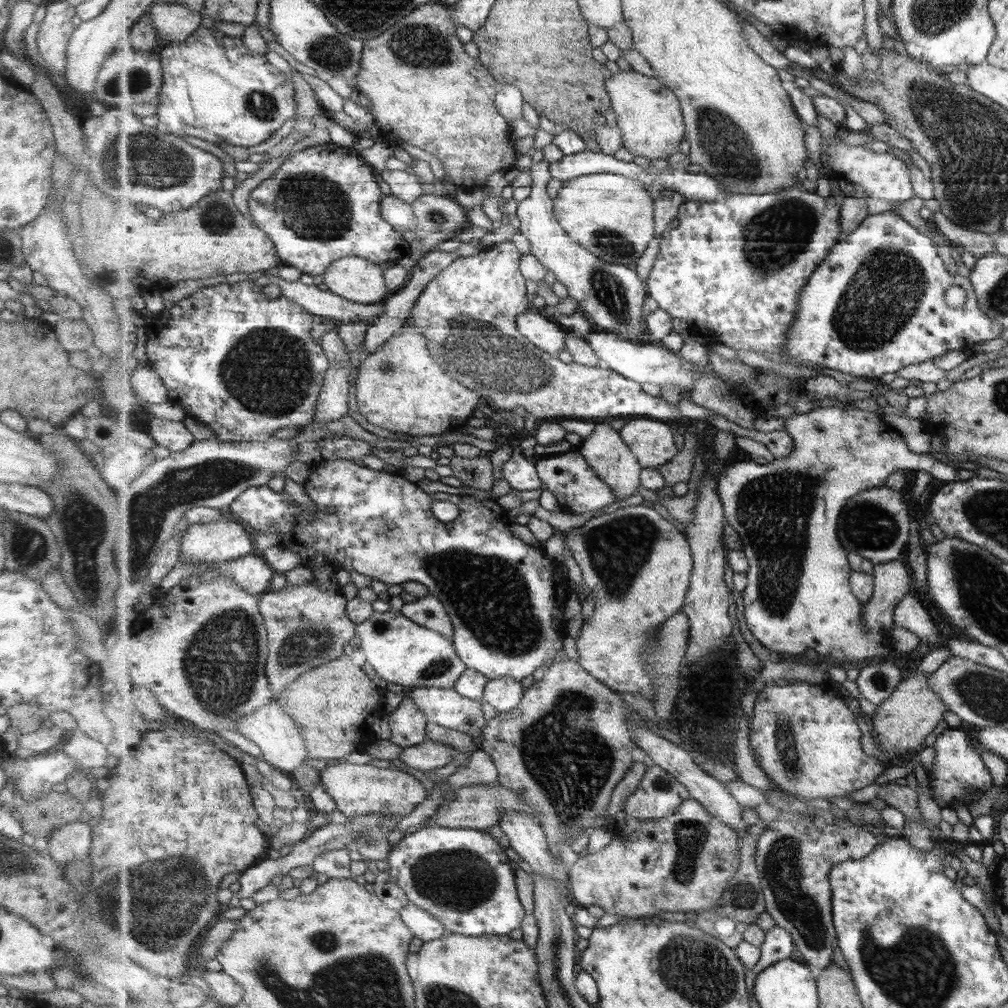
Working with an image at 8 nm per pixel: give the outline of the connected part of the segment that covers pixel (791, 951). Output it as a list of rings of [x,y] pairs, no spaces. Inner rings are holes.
[[[778,924],[766,932],[765,943],[761,949],[762,956],[751,969],[745,968],[745,982],[747,982],[747,992],[753,992],[755,977],[773,964],[781,960],[794,959],[797,957],[796,944],[793,935]]]

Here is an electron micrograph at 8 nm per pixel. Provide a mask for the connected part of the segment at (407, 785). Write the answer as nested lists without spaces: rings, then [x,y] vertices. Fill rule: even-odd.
[[[346,759],[328,762],[318,773],[320,782],[335,799],[339,812],[345,813],[349,819],[369,816],[369,813],[381,813],[381,816],[385,816],[383,828],[387,832],[397,828],[397,824],[409,812],[415,811],[428,798],[427,788],[419,782],[419,778],[405,771],[389,769],[389,765],[381,763],[359,765]]]

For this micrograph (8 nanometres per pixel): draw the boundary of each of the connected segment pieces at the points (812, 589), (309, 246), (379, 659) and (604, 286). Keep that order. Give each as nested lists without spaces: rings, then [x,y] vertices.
[[[851,399],[845,402],[839,402],[839,405],[831,408],[818,408],[807,414],[795,414],[785,419],[785,430],[794,438],[794,449],[790,456],[779,458],[769,462],[763,466],[756,465],[751,457],[747,462],[737,462],[727,468],[725,474],[721,476],[719,483],[719,493],[724,503],[724,511],[727,525],[731,525],[741,535],[744,542],[743,552],[747,555],[750,562],[750,568],[746,573],[747,586],[742,593],[745,618],[750,632],[756,639],[764,645],[768,650],[782,654],[805,654],[807,648],[812,648],[822,658],[822,661],[828,661],[832,658],[837,660],[848,660],[849,662],[859,662],[865,658],[873,658],[873,656],[891,655],[894,646],[888,633],[873,633],[866,629],[864,625],[864,605],[852,589],[850,583],[853,574],[852,564],[848,559],[848,550],[841,544],[840,535],[838,533],[839,520],[844,506],[849,502],[852,496],[859,494],[865,490],[886,486],[889,477],[895,472],[903,471],[923,471],[929,473],[935,479],[944,481],[945,483],[957,482],[963,480],[961,472],[945,464],[939,462],[933,457],[932,453],[915,453],[907,442],[903,440],[903,436],[898,430],[895,430],[888,422],[882,419],[882,415],[875,412],[867,412],[867,410],[857,410],[851,408]]]
[[[322,143],[293,152],[272,176],[250,193],[248,206],[251,216],[276,244],[282,263],[294,266],[301,273],[317,276],[324,274],[333,262],[347,256],[360,256],[381,264],[387,260],[395,263],[411,254],[412,244],[403,240],[401,233],[385,220],[381,212],[384,194],[373,169],[374,166],[369,165],[355,148]]]
[[[375,612],[369,620],[358,624],[357,630],[366,661],[376,671],[376,676],[394,688],[405,691],[423,687],[454,688],[469,669],[457,654],[452,639],[415,623],[402,613]]]
[[[543,159],[540,163],[532,164],[531,170],[531,194],[519,202],[515,216],[519,219],[519,232],[531,243],[532,255],[567,288],[568,296],[578,303],[577,311],[582,312],[594,329],[617,334],[621,339],[641,345],[651,343],[651,333],[647,333],[648,321],[643,318],[643,304],[648,290],[645,290],[637,270],[634,266],[603,260],[569,236],[560,220],[557,220],[554,198],[547,194],[547,182],[552,177],[550,163]]]

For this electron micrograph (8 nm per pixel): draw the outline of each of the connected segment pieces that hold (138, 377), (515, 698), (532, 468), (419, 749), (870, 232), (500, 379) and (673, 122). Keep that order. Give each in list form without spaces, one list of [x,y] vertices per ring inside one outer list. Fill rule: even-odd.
[[[146,362],[133,371],[132,387],[139,399],[143,398],[153,405],[170,401],[168,386]]]
[[[510,676],[495,678],[487,683],[483,702],[489,703],[498,713],[509,712],[519,706],[525,691],[520,680]]]
[[[522,453],[509,457],[502,466],[503,478],[511,489],[520,490],[543,490],[545,484],[539,477],[536,464],[532,458],[523,456]]]
[[[427,738],[421,744],[404,748],[399,759],[407,766],[411,766],[411,769],[425,772],[449,764],[453,752],[456,750],[451,746]]]
[[[884,212],[883,214],[869,215],[852,233],[838,239],[828,258],[824,260],[824,263],[820,264],[820,267],[816,271],[813,271],[811,280],[804,286],[804,290],[801,291],[796,320],[792,324],[793,328],[789,330],[789,342],[785,344],[783,353],[789,355],[791,359],[799,361],[801,365],[805,364],[805,366],[811,367],[811,369],[814,369],[815,366],[823,367],[823,369],[831,369],[851,375],[856,379],[878,381],[883,374],[896,373],[901,368],[913,364],[929,360],[934,361],[939,356],[949,354],[949,351],[972,351],[979,342],[995,340],[995,338],[999,339],[1005,327],[996,320],[993,320],[991,316],[988,316],[988,313],[980,311],[973,283],[968,277],[949,274],[949,270],[947,270],[945,262],[941,260],[937,248],[938,246],[933,243],[929,235],[922,233],[916,226],[909,224],[907,220],[903,220],[897,213]],[[952,286],[962,286],[966,290],[965,304],[959,308],[953,308],[946,301],[947,291]]]
[[[512,239],[503,240],[496,246],[487,246],[475,256],[459,257],[449,268],[436,276],[417,299],[414,309],[406,320],[407,327],[417,327],[425,333],[429,341],[429,352],[441,366],[446,366],[448,374],[459,378],[461,384],[478,393],[479,397],[493,401],[497,411],[512,411],[523,408],[537,419],[553,418],[554,420],[579,419],[599,421],[595,418],[647,417],[650,419],[671,422],[681,418],[678,403],[665,402],[661,395],[649,396],[643,392],[641,384],[625,379],[617,372],[604,366],[589,368],[572,361],[565,364],[553,354],[532,344],[517,327],[517,316],[531,310],[531,295],[527,293],[527,279],[520,269],[523,253]]]
[[[634,69],[614,74],[608,78],[607,87],[612,96],[611,107],[623,131],[625,149],[634,156],[643,156],[649,161],[668,160],[671,155],[679,153],[687,129],[680,97],[672,88],[665,85],[659,77],[645,76]]]

